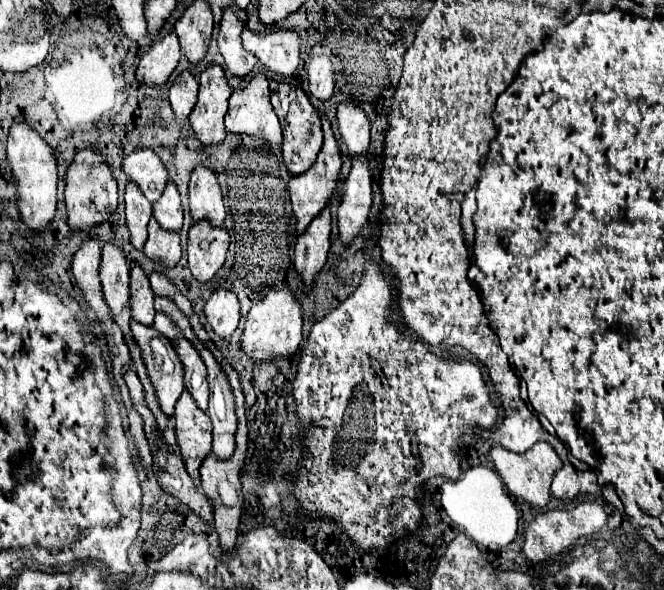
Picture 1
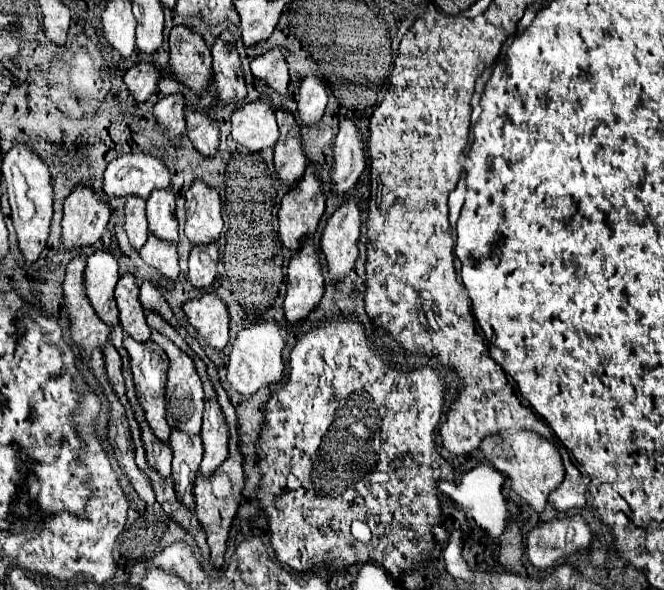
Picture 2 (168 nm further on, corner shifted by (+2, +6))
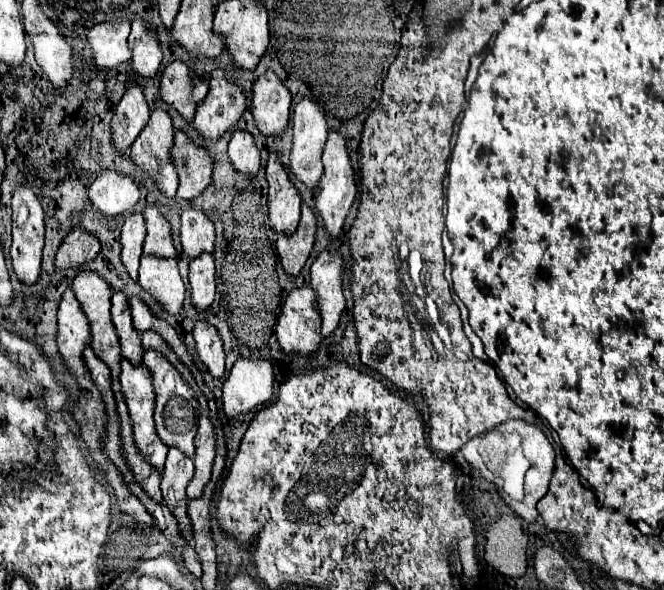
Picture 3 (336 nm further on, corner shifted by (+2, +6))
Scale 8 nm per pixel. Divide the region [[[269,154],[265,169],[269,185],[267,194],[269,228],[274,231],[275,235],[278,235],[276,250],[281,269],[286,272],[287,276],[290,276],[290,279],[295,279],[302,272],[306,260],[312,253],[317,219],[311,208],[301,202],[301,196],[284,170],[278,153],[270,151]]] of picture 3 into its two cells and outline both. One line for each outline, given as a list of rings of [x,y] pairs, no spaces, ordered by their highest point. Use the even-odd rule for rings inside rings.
[[[270,151],[265,175],[268,180],[267,194],[269,228],[275,235],[291,236],[296,232],[301,218],[301,196],[294,187],[280,156]]]
[[[301,204],[301,218],[294,235],[278,235],[276,240],[277,256],[281,269],[290,279],[295,279],[304,268],[312,253],[316,235],[316,218],[307,204]]]

